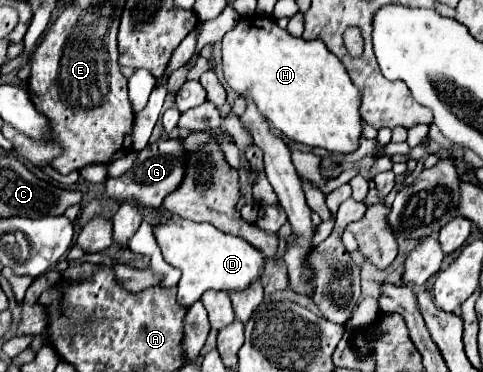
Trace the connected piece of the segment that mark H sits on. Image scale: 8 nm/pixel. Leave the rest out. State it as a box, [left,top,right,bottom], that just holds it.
[222,17,362,153]

